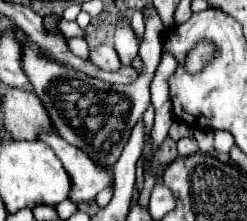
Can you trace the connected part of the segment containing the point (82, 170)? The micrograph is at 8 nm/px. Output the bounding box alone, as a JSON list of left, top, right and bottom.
[41,133,113,203]

